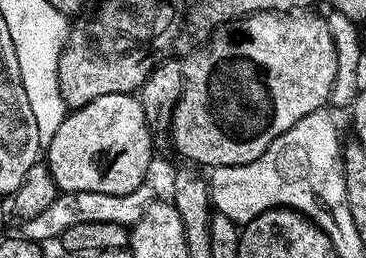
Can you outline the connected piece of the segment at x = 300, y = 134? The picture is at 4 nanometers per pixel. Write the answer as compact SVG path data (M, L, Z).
M322 108L311 112L299 120L283 136L279 136L269 145L267 152L263 156L256 158L254 162L248 162L242 166L214 166L208 175L208 187L211 195L212 209L218 214L227 216L232 222L244 224L255 220L268 210L284 208L286 210L296 210L299 214L304 214L306 218L317 223L320 230L324 230L326 236L333 238L339 228L337 217L342 217L343 210L340 205L336 206L331 199L342 193L345 189L343 172L341 170L341 148L342 139L337 139L337 126L333 123L333 118L328 114L328 109Z

